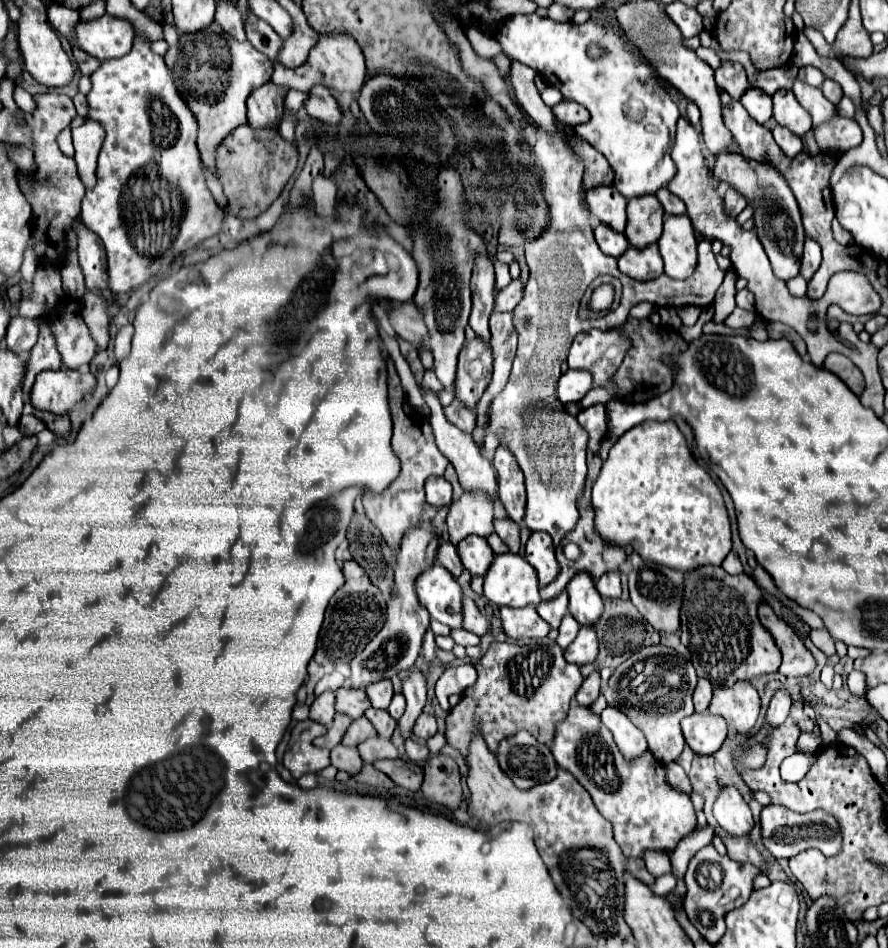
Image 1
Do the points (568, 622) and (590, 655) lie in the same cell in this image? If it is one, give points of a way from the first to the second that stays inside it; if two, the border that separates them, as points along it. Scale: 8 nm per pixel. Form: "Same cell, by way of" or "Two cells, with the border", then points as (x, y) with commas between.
Two cells, with the border (564, 650), (567, 649), (567, 647), (575, 640), (575, 637), (578, 635), (580, 626)

